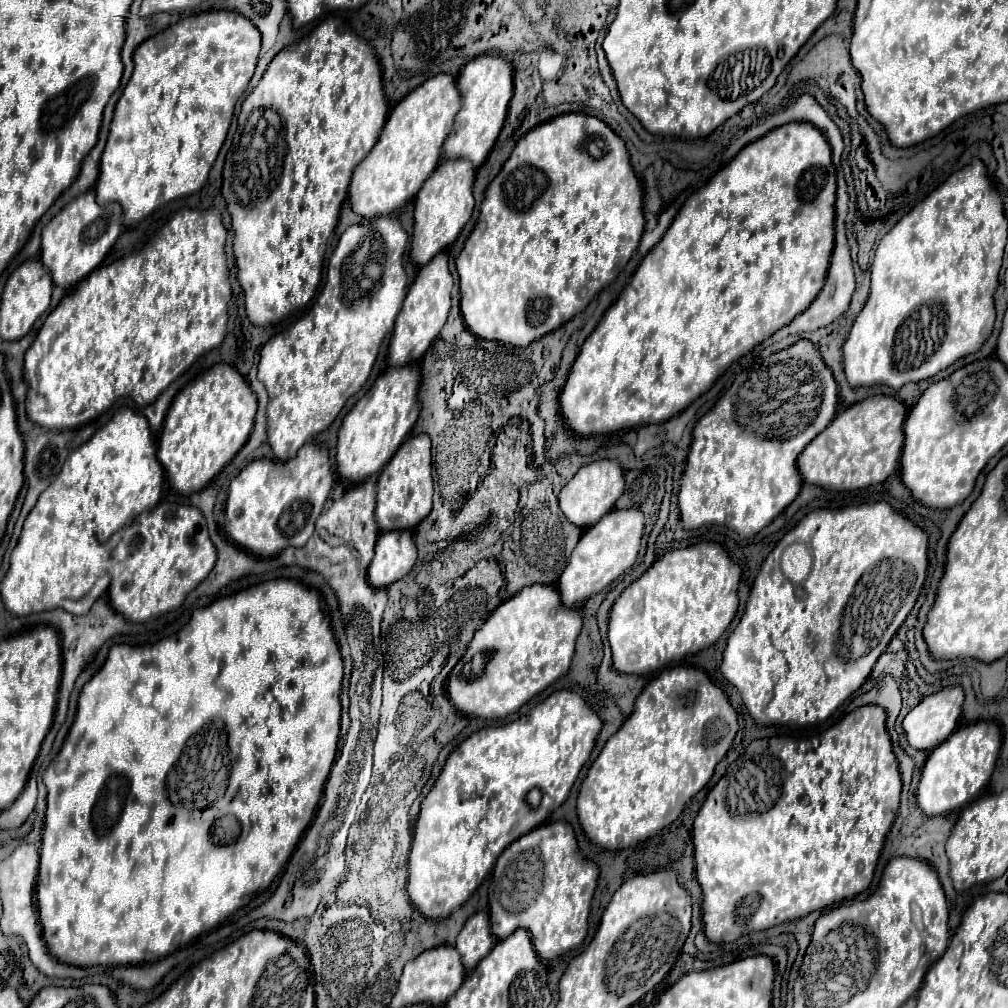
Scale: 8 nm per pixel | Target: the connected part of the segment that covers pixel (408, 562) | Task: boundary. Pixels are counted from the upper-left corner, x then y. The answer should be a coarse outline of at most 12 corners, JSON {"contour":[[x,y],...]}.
{"contour":[[411,530],[383,532],[367,572],[373,588],[401,580],[415,564]]}

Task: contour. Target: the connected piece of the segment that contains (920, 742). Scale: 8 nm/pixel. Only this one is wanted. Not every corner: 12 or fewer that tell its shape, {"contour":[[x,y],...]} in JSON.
{"contour":[[961,686],[923,698],[903,720],[909,746],[933,750],[957,726]]}

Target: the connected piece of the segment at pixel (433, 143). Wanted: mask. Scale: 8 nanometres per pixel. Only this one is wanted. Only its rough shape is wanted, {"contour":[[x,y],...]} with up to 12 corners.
{"contour":[[437,74],[391,112],[355,168],[363,218],[409,202],[441,160],[461,106]]}

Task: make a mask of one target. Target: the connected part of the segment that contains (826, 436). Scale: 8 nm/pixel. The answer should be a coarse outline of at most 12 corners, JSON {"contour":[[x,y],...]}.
{"contour":[[865,398],[799,454],[805,482],[859,490],[899,466],[907,408]]}

